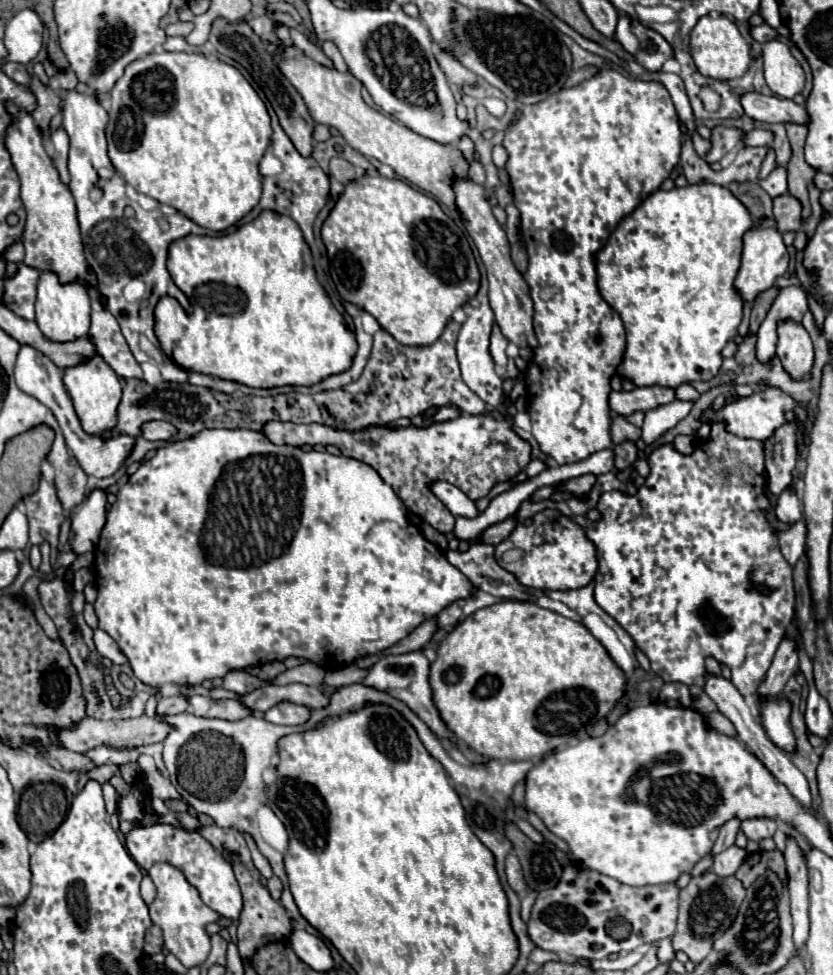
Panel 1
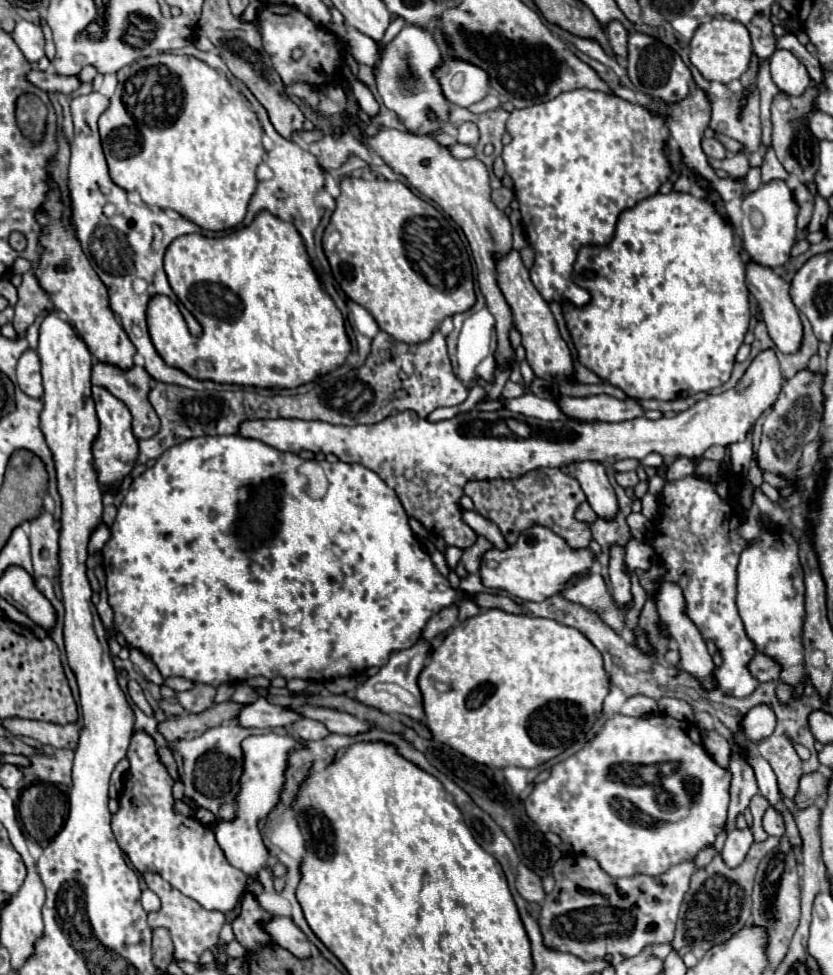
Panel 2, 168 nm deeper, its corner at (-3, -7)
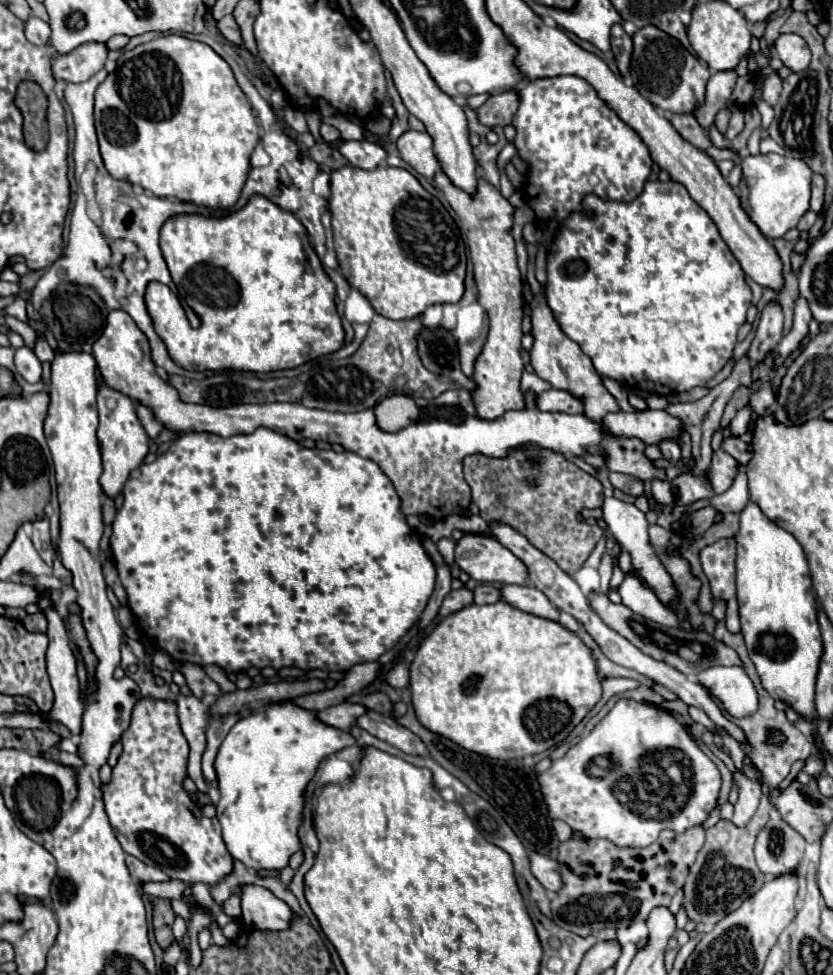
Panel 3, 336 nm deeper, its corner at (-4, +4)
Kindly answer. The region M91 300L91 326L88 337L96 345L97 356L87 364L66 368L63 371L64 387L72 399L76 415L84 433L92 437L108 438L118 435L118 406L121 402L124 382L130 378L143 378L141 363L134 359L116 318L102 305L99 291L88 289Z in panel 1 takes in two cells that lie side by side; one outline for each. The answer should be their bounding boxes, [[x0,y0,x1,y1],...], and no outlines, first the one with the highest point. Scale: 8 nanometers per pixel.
[[88,288,143,382],[63,355,124,439]]

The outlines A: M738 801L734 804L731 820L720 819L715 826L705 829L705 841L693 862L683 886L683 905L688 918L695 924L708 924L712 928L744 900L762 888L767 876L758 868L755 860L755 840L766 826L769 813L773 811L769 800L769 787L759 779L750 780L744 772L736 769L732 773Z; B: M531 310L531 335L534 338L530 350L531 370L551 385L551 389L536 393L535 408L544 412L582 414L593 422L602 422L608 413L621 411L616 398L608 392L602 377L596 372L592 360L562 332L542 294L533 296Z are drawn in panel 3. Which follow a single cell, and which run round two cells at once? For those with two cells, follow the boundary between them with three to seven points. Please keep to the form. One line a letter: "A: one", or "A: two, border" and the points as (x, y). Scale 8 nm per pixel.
A: two, border (763, 784), (761, 786), (758, 806), (747, 821), (747, 824), (739, 826), (730, 821)
B: two, border (551, 387), (563, 389), (577, 397), (582, 403), (582, 413)

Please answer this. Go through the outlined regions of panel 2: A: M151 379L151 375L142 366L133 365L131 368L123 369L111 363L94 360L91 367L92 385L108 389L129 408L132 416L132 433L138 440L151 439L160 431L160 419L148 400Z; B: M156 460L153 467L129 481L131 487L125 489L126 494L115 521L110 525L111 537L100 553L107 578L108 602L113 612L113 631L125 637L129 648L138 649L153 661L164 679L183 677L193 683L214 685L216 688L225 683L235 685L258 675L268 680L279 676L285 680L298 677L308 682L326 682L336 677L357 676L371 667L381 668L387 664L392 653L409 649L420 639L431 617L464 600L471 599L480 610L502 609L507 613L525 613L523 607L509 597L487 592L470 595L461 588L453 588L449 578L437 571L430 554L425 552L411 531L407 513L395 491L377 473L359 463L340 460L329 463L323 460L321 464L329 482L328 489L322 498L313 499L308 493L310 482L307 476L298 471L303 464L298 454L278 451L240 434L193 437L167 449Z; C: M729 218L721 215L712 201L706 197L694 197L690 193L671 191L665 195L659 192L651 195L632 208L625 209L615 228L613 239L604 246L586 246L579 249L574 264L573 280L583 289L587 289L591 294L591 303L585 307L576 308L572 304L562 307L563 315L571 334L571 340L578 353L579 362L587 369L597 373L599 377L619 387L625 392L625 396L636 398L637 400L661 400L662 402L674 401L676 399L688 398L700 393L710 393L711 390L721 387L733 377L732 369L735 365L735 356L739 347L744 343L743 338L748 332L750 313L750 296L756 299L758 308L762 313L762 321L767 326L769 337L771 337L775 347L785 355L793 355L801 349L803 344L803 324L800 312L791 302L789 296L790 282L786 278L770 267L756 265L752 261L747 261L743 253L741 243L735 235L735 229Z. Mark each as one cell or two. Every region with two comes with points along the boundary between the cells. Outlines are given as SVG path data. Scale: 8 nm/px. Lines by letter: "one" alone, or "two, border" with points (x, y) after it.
A: one
B: one
C: two, border (747, 261), (745, 263), (745, 284), (751, 294)

